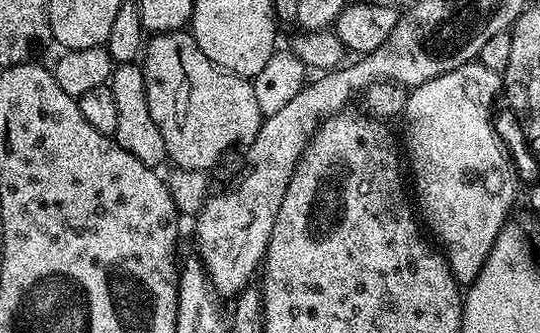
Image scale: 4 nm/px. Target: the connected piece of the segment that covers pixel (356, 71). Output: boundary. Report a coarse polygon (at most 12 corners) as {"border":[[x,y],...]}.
{"border":[[414,30],[310,80],[210,196],[196,256],[221,295],[250,284],[309,138],[377,81],[417,86]]}

